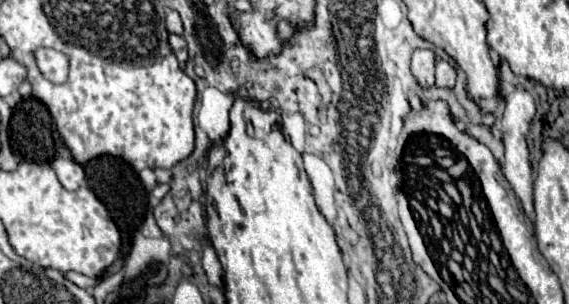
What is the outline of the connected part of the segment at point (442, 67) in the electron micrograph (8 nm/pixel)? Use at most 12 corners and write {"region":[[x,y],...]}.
{"region":[[437,62],[437,86],[453,88],[457,70],[449,62]]}

